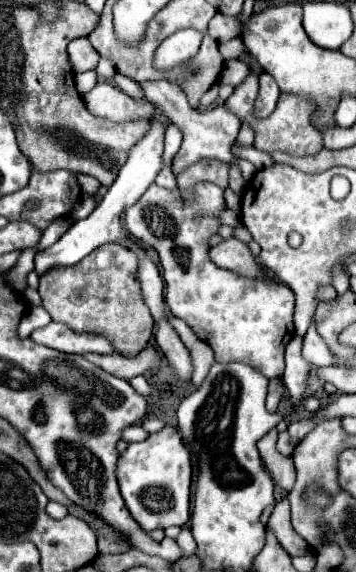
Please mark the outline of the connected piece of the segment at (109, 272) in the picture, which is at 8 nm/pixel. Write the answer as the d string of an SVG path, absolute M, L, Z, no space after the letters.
M103 244L95 248L87 260L81 260L71 268L51 268L51 272L45 272L39 278L39 294L43 308L55 322L67 324L75 332L105 336L123 356L137 356L151 338L153 320L141 298L137 256L119 244Z

